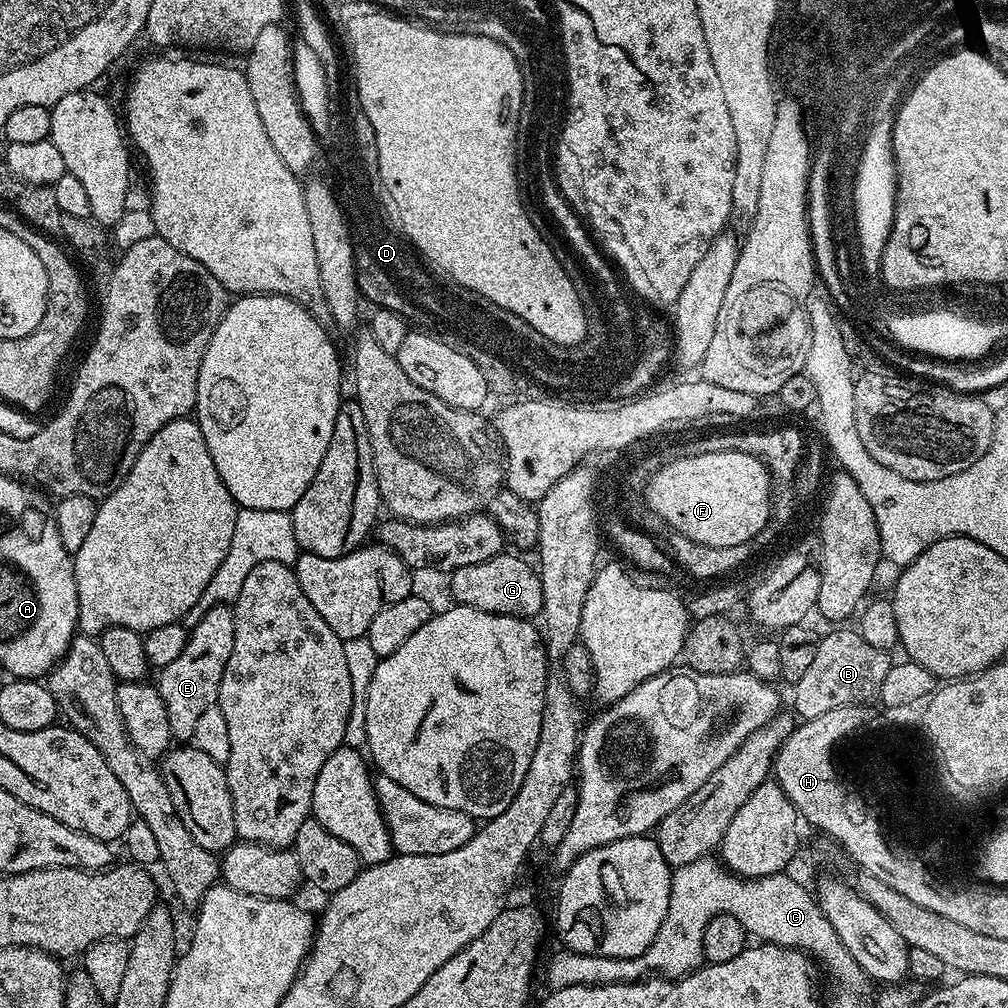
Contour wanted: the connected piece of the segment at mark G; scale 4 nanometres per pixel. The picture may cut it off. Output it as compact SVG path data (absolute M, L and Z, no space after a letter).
M505 550L499 556L486 562L478 562L474 566L462 566L447 577L448 592L457 604L465 604L474 610L493 612L503 616L519 616L536 618L543 613L542 582L540 573L532 568L520 556L511 556Z

